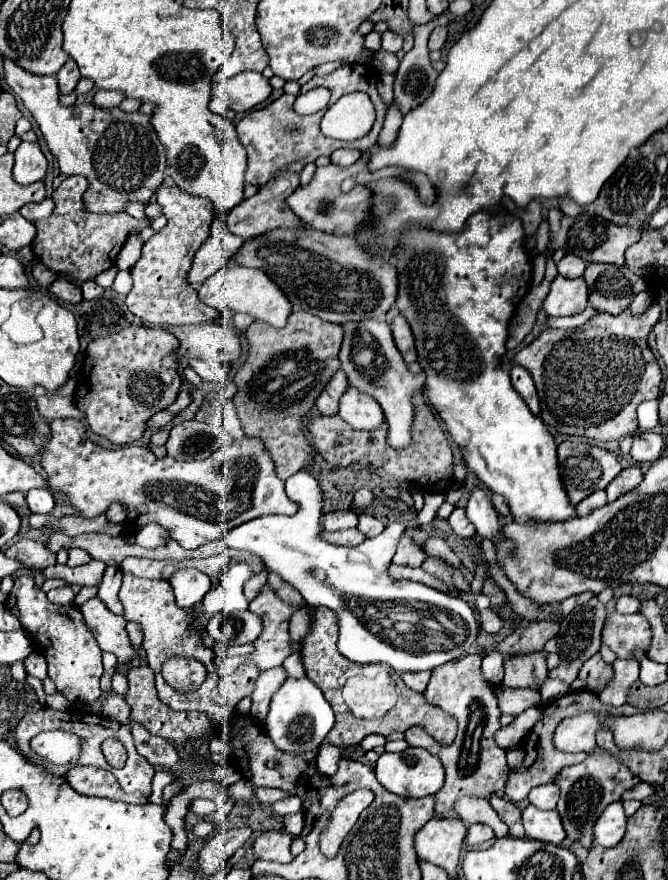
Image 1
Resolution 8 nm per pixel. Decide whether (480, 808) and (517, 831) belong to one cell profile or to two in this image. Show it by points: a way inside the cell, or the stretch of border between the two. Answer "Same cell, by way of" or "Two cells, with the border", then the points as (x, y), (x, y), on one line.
Two cells, with the border (488, 799), (492, 808), (498, 813), (498, 816), (508, 825), (509, 835)

